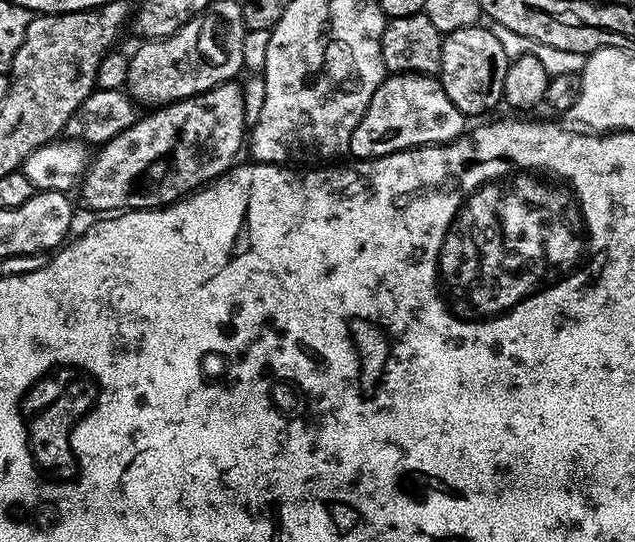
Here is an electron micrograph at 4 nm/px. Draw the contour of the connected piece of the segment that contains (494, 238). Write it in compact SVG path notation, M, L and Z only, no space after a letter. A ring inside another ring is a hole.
M514 173L503 183L488 181L466 196L466 202L458 208L442 242L438 274L445 294L452 300L459 316L489 317L510 311L521 299L569 275L579 266L583 255L584 224L573 194L565 186L555 185L545 178ZM478 267L490 267L490 271L481 275Z

